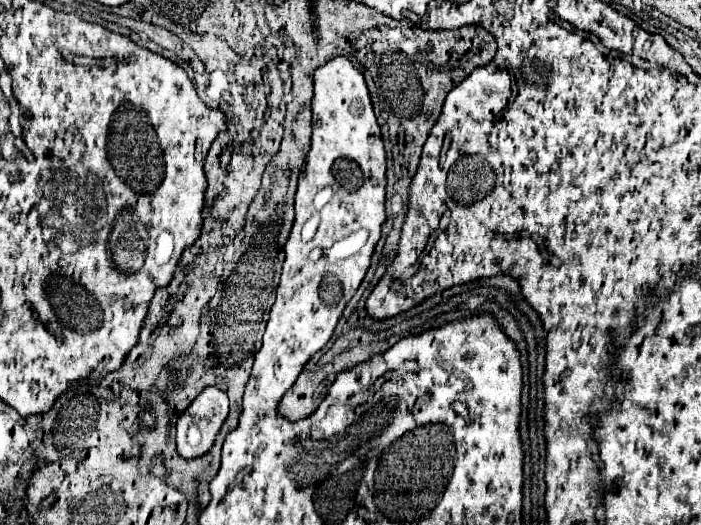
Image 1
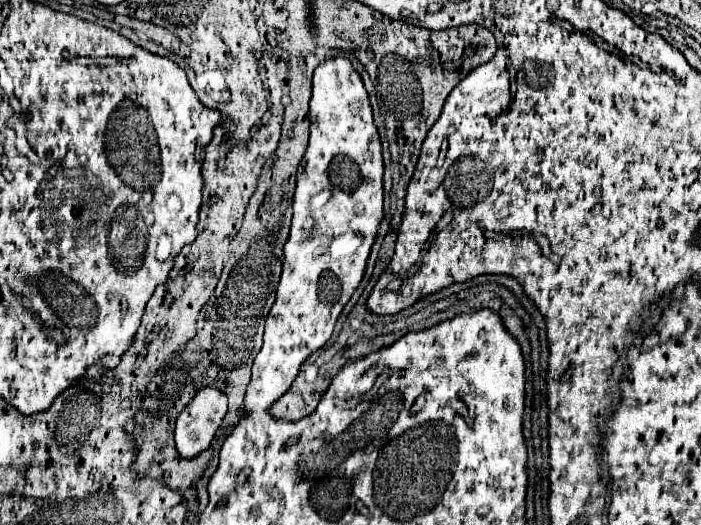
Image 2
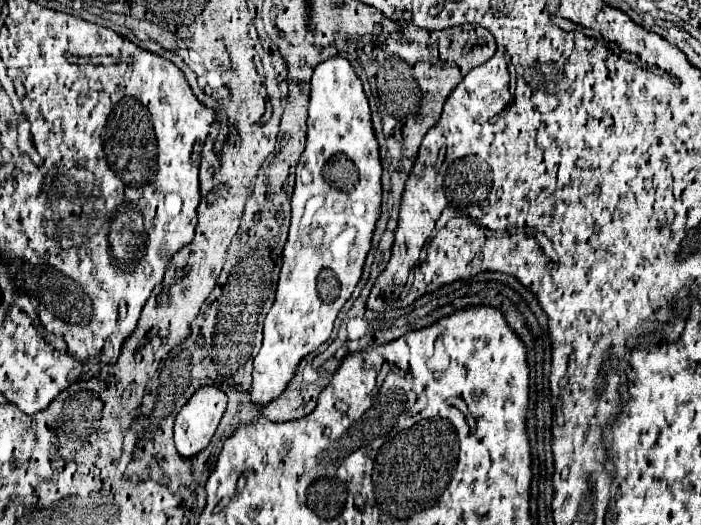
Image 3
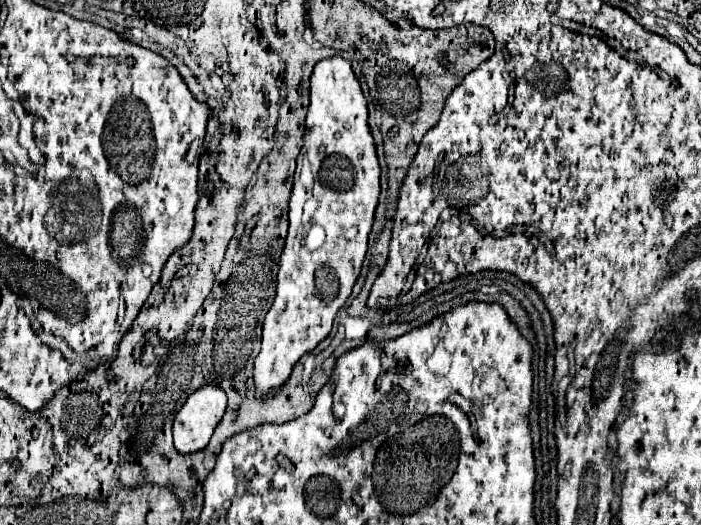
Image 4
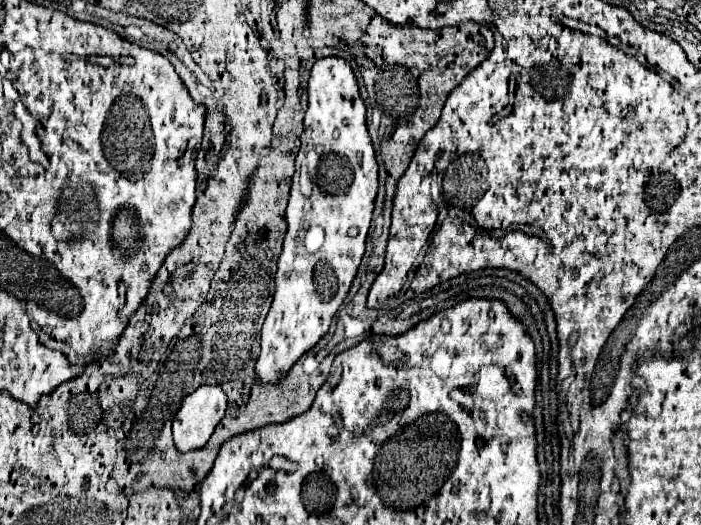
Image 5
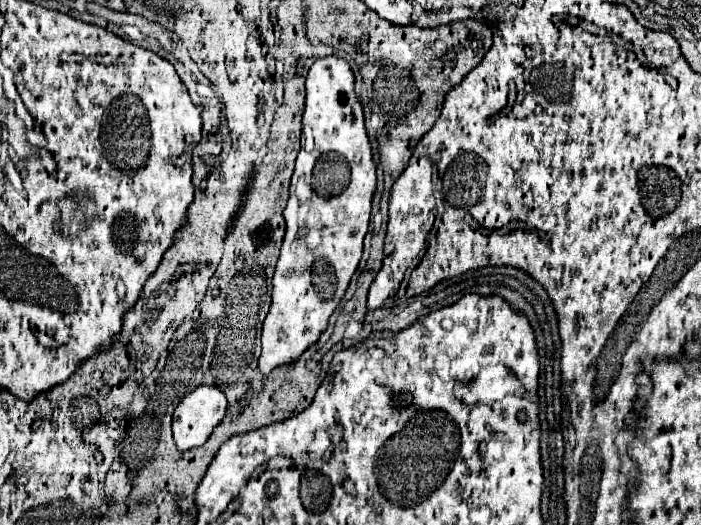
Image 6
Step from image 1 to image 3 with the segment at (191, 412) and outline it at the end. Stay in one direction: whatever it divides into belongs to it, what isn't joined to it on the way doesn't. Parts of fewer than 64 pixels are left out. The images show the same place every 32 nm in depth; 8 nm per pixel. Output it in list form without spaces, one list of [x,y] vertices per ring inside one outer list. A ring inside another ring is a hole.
[[[202,386],[176,416],[176,450],[186,458],[202,452],[210,444],[224,412],[226,394],[214,386]]]

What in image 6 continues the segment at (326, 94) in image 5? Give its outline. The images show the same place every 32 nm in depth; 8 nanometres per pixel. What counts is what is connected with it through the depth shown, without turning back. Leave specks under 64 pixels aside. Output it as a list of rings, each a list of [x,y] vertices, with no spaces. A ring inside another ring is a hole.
[[[326,56],[312,64],[306,78],[306,110],[302,126],[302,148],[296,158],[290,200],[284,210],[286,236],[276,264],[272,306],[262,326],[262,354],[258,360],[258,370],[264,376],[270,376],[270,372],[278,366],[296,362],[302,352],[312,346],[326,330],[328,318],[342,302],[344,292],[362,258],[364,236],[368,232],[372,212],[372,198],[376,192],[376,164],[372,160],[372,146],[364,128],[364,110],[354,92],[354,74],[344,58]],[[338,210],[346,210],[346,218],[340,224],[336,222]],[[312,230],[322,230],[322,240],[318,240],[320,244],[316,246],[312,246],[308,240]]]

